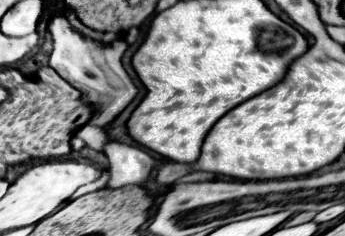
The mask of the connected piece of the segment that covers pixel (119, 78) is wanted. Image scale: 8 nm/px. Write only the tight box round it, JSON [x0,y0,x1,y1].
[50,17,138,127]

